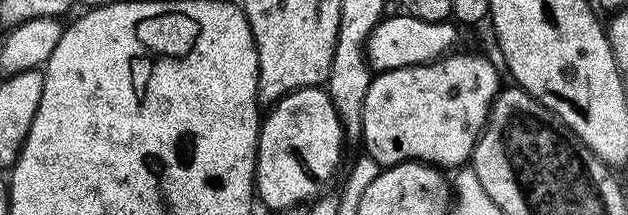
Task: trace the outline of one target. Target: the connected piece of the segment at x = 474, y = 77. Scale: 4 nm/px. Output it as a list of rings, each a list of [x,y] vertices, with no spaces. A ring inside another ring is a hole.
[[[451,51],[431,64],[379,72],[373,77],[363,104],[363,130],[360,140],[362,144],[366,143],[365,155],[381,166],[421,162],[432,164],[439,170],[461,169],[473,157],[478,135],[486,125],[490,107],[494,105],[494,99],[500,91],[499,65],[494,65],[486,56],[458,51]]]

